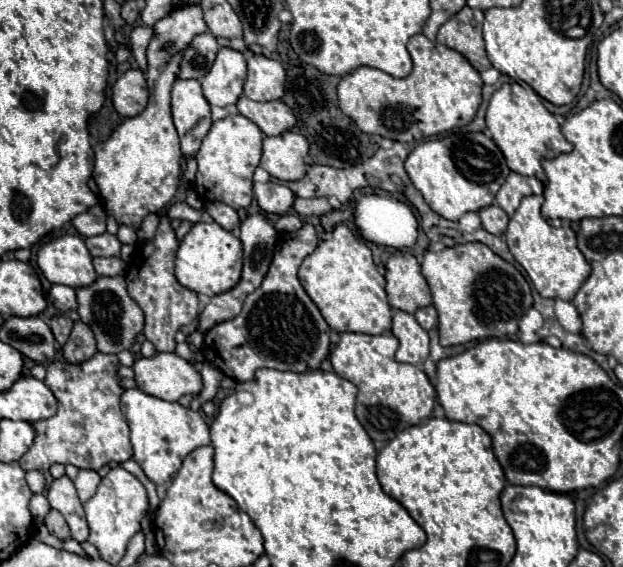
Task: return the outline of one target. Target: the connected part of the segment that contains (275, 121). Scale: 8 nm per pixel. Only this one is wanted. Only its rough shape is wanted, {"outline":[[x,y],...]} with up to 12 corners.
{"outline":[[240,98],[238,112],[266,136],[280,136],[296,124],[282,100]]}

